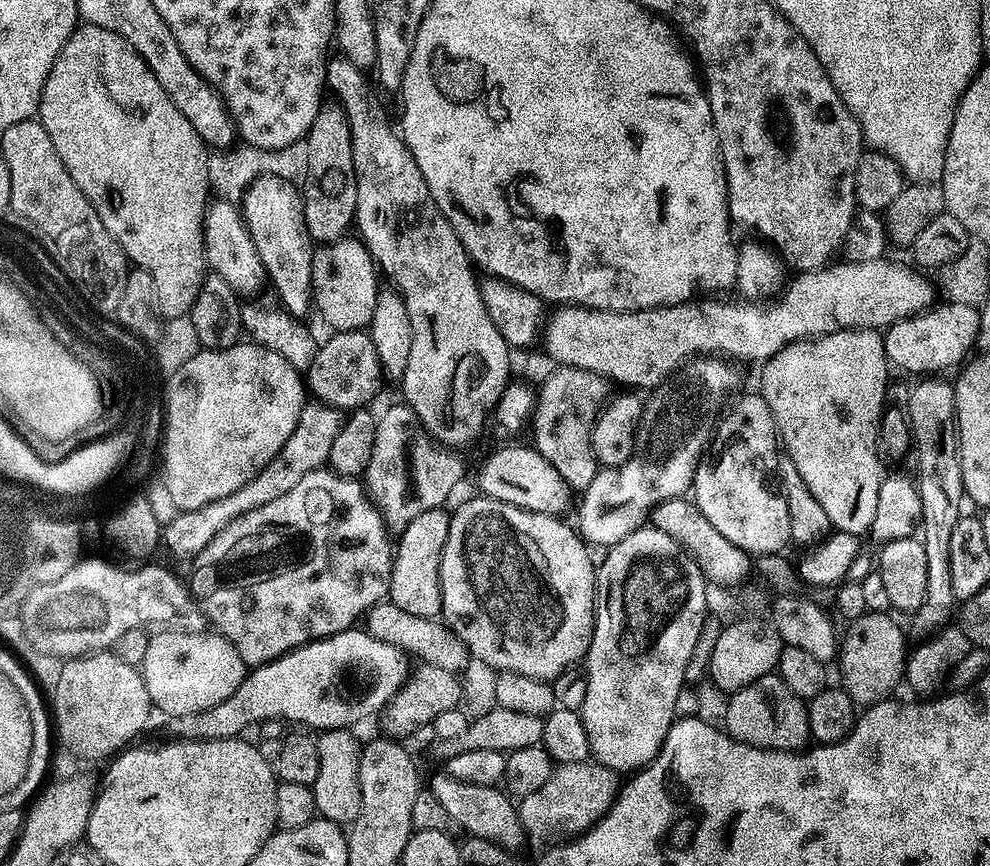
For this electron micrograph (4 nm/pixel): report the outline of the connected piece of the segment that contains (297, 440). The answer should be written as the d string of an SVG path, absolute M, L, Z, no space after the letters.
M327 402L305 403L302 414L298 418L298 426L294 426L294 434L286 438L286 446L278 450L278 454L250 482L246 482L234 494L226 498L218 498L198 510L189 512L177 511L176 517L166 524L165 541L184 562L191 561L193 556L204 548L204 544L219 528L229 524L235 516L240 516L250 509L264 506L274 498L286 494L303 476L323 469L328 463L328 454L332 439L338 434L342 423L341 409Z

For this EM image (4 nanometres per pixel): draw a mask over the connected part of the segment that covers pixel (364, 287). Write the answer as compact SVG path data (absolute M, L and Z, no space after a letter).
M341 238L324 242L310 256L310 300L320 311L320 316L329 324L329 329L338 332L359 332L372 323L376 285L372 259L363 239Z

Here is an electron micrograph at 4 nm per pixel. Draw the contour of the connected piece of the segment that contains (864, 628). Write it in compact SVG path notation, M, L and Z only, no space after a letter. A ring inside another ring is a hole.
M865 612L862 618L858 618L857 620L851 621L847 625L848 628L845 630L843 629L842 635L839 637L838 640L838 665L840 664L840 680L839 683L842 685L845 692L848 693L850 699L852 699L853 704L857 706L871 706L874 704L880 703L882 700L887 700L889 697L893 695L896 683L901 683L902 677L905 675L906 672L906 650L904 652L904 644L906 645L906 632L903 627L899 628L898 625L895 624L894 621L891 620L891 615L885 614L883 612Z

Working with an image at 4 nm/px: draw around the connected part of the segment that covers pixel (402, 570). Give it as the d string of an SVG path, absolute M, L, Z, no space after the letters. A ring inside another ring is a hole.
M443 507L425 508L404 528L400 541L395 541L392 566L386 581L386 596L398 610L418 614L422 618L441 615L444 603L440 589L440 563L450 530L450 516Z

